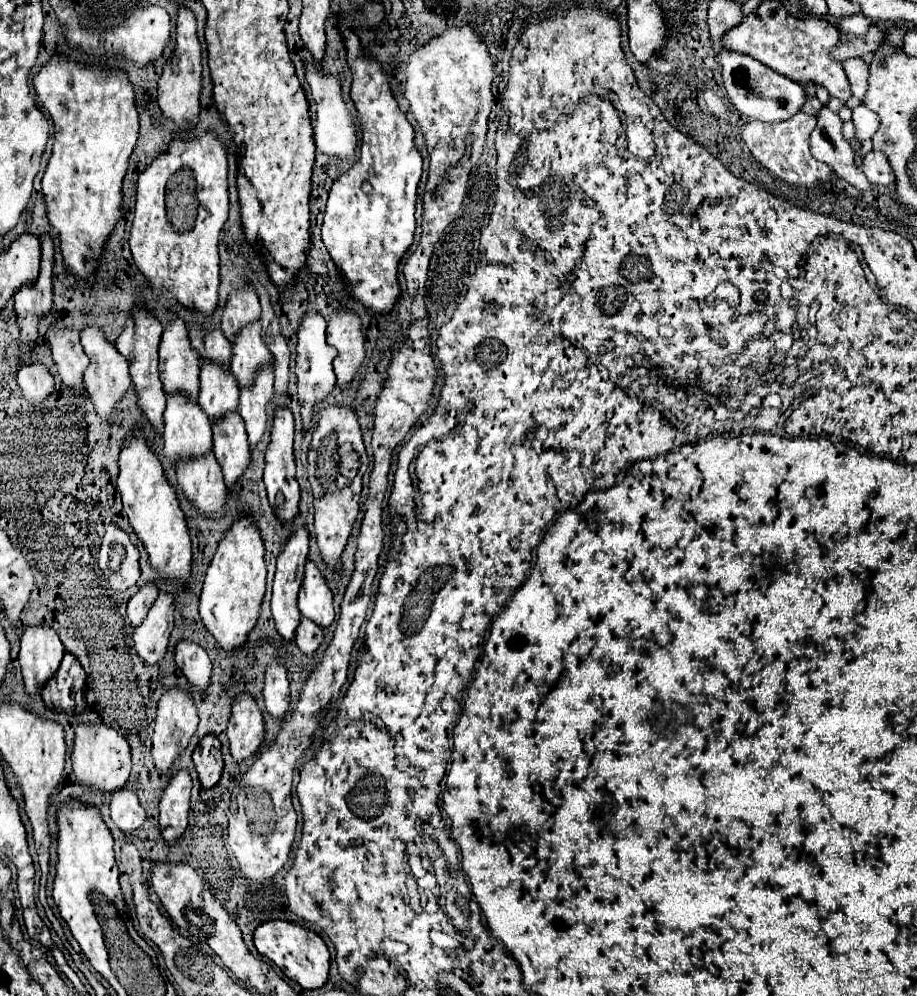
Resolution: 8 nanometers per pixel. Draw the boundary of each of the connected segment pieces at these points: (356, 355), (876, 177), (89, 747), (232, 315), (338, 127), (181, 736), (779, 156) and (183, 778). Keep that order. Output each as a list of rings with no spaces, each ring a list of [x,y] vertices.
[[[344,309],[334,311],[328,319],[326,341],[328,345],[338,349],[338,355],[334,359],[334,371],[338,377],[338,387],[342,391],[348,391],[358,375],[362,361],[366,359],[364,335],[360,331],[358,315]]]
[[[870,151],[864,159],[862,159],[862,171],[868,177],[868,181],[872,185],[890,185],[894,183],[894,173],[892,167],[888,165],[888,159],[882,153],[874,153]]]
[[[78,725],[76,739],[74,739],[74,753],[72,753],[74,775],[84,787],[98,789],[102,793],[116,793],[122,789],[130,777],[130,747],[126,739],[104,725]]]
[[[244,287],[238,293],[232,293],[224,313],[222,313],[222,333],[230,343],[234,343],[236,335],[242,327],[260,321],[260,301],[254,287]]]
[[[306,67],[306,79],[316,103],[316,125],[314,125],[314,145],[324,155],[334,157],[352,157],[356,149],[356,127],[350,121],[344,99],[340,95],[340,79],[334,75],[322,75],[316,67]]]
[[[180,689],[166,691],[158,703],[158,715],[156,715],[154,735],[152,735],[152,759],[158,773],[166,773],[172,767],[172,763],[180,757],[180,753],[188,747],[192,735],[196,733],[196,725],[198,725],[198,713],[192,695]]]
[[[804,111],[796,113],[788,121],[780,123],[762,123],[762,121],[748,121],[742,127],[742,141],[746,143],[748,151],[756,161],[816,161],[808,149],[808,137],[816,127],[816,117]]]
[[[182,769],[172,777],[160,797],[160,833],[168,845],[174,845],[188,827],[190,789],[190,775]]]

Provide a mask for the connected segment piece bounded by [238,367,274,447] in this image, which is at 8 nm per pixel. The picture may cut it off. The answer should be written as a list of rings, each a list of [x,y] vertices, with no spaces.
[[[262,369],[256,375],[256,383],[248,389],[240,391],[240,409],[238,413],[242,415],[246,423],[246,433],[248,433],[248,443],[250,447],[256,447],[262,441],[264,429],[266,429],[266,407],[274,397],[274,371]]]

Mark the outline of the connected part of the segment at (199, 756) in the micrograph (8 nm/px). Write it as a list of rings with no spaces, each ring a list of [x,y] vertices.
[[[206,735],[192,753],[202,789],[212,789],[222,775],[224,759],[220,753],[220,741],[214,735]]]

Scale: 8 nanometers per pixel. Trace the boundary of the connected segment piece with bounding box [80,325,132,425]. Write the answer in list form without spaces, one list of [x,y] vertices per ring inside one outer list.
[[[88,325],[82,333],[80,333],[80,339],[82,339],[82,347],[86,351],[86,355],[90,357],[90,365],[88,369],[84,371],[84,381],[86,381],[86,389],[88,389],[88,395],[92,399],[92,405],[94,405],[94,411],[96,415],[108,423],[108,425],[114,425],[114,419],[116,419],[116,405],[118,401],[126,395],[128,387],[132,385],[130,381],[130,375],[128,375],[128,361],[118,353],[118,349],[108,343],[104,339],[104,333],[96,327],[96,325]]]

